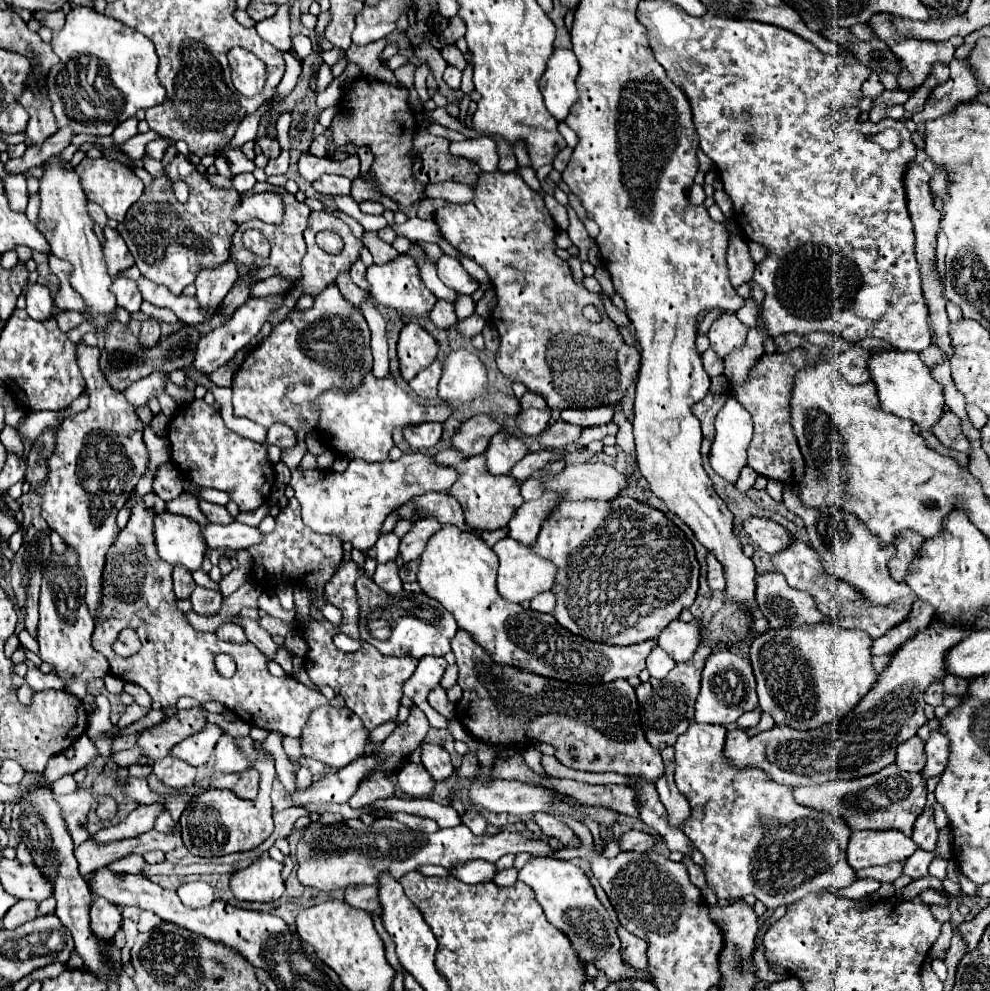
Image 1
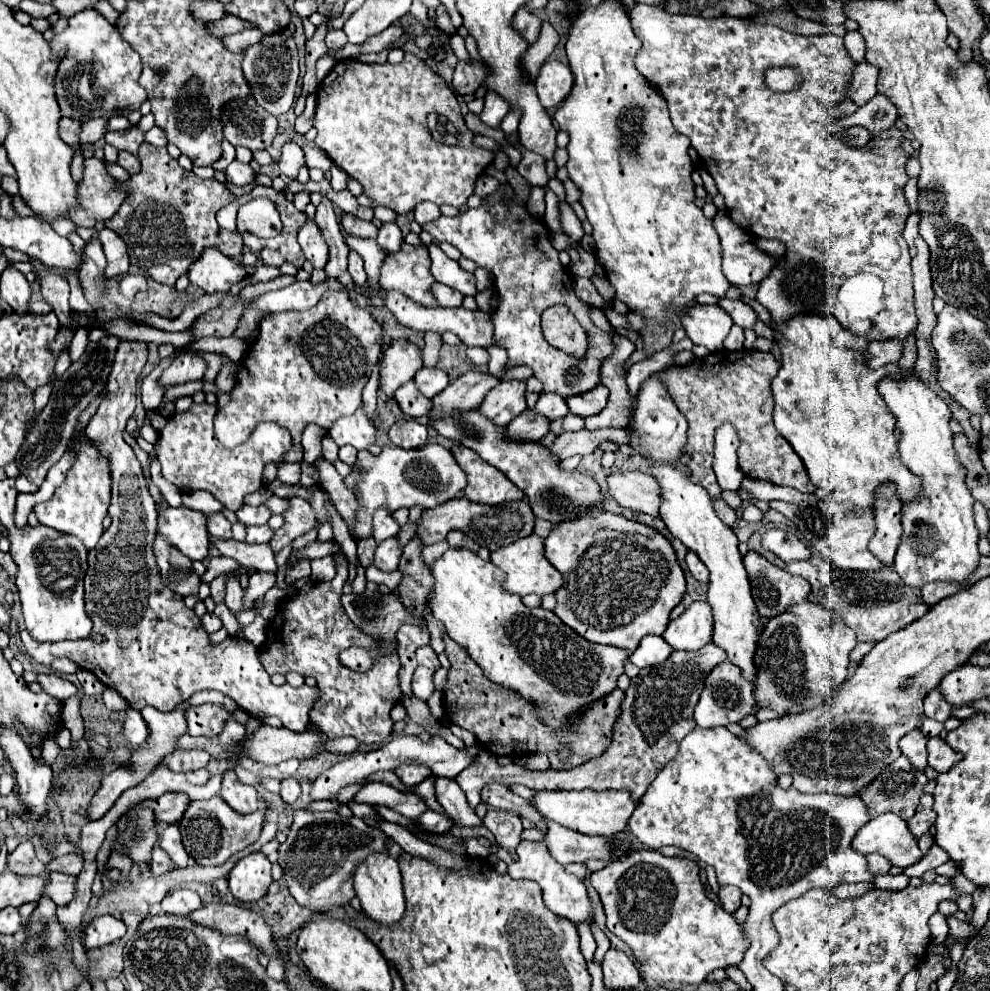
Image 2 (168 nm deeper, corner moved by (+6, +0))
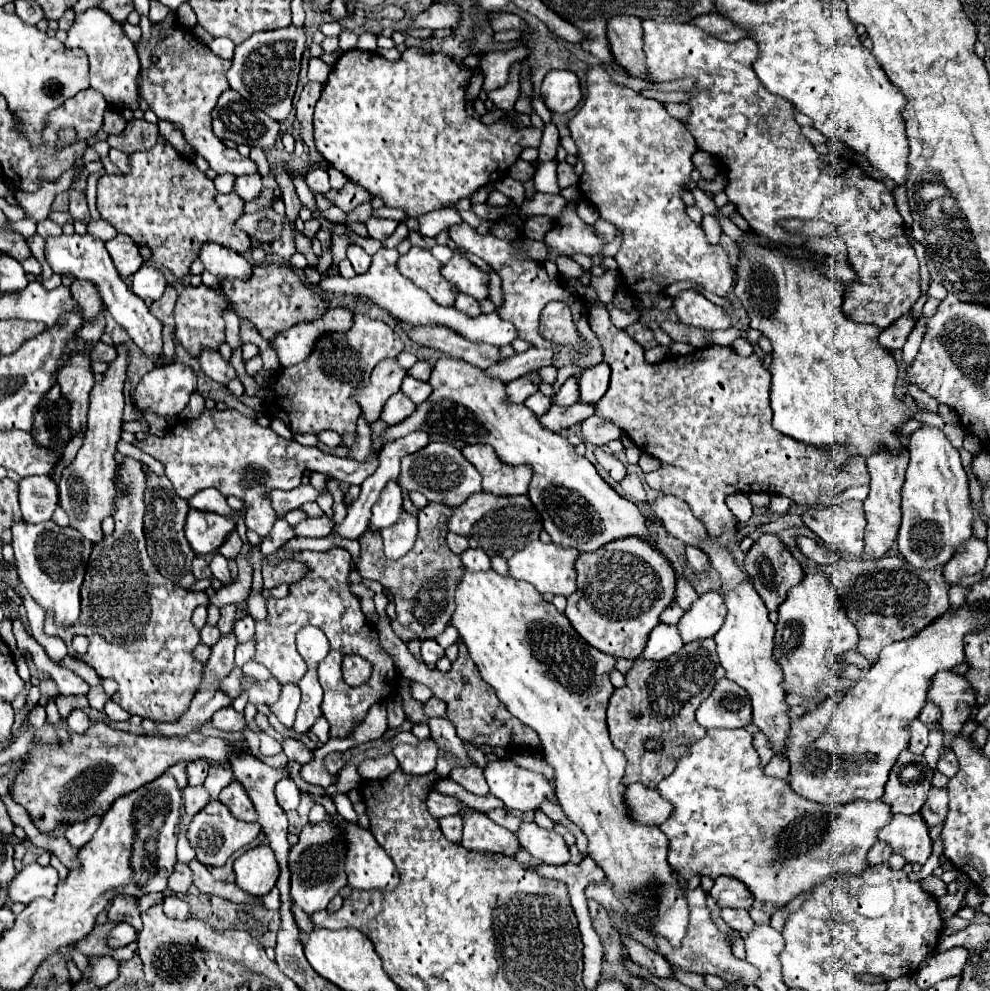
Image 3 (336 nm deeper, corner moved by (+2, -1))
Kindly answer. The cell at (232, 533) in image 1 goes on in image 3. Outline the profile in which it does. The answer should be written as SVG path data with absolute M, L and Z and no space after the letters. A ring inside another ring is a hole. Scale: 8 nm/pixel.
M282 518L282 520L278 520L278 522L274 524L274 528L270 530L270 534L262 540L260 550L262 550L262 554L272 554L272 552L276 552L284 542L292 540L294 536L296 536L296 534L294 534L294 526L290 526L290 524Z

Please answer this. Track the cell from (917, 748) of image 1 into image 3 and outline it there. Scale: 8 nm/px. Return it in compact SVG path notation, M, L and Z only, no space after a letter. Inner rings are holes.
M914 720L910 726L910 750L914 754L922 754L928 746L928 728L920 720Z

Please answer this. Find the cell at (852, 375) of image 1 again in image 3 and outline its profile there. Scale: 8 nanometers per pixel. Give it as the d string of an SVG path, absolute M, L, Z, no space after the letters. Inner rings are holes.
M908 312L908 314L904 314L904 316L900 316L892 326L888 326L886 330L882 330L878 342L880 342L886 350L890 350L890 352L900 350L900 348L904 346L906 338L908 338L908 334L914 330L916 324L918 324L918 318L914 316L914 312Z

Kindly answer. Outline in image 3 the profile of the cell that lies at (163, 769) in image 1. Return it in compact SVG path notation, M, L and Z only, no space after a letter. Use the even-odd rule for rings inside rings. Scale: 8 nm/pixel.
M212 766L210 772L208 772L208 776L206 776L204 786L206 786L206 790L210 792L212 798L218 798L220 790L226 788L232 780L234 780L234 774L232 774L230 768L224 768L224 766Z

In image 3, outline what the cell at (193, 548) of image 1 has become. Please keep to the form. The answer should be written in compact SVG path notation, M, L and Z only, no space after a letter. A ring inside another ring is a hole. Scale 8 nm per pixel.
M190 510L184 530L186 530L186 538L192 550L204 556L204 554L216 552L222 546L228 534L236 530L236 522L230 516Z

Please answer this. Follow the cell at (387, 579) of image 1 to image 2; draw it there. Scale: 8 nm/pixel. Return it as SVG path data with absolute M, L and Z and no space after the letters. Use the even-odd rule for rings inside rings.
M390 537L386 539L382 545L376 547L376 553L374 553L374 567L378 567L380 571L396 571L398 569L398 559L400 559L402 551L396 543L396 537Z

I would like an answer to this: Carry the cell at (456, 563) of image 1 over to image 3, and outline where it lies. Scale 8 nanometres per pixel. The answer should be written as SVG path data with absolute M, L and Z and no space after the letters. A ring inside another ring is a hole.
M464 570L464 576L456 588L456 612L452 616L452 624L460 632L462 642L468 646L470 658L478 666L480 676L496 690L498 700L504 702L506 710L514 714L514 718L518 718L538 734L542 742L542 756L554 768L554 788L562 812L588 838L588 856L604 870L606 880L614 886L614 894L622 894L622 898L626 896L626 914L630 918L636 918L640 912L650 908L644 902L634 902L634 896L654 898L654 910L658 914L646 928L678 948L682 938L686 936L688 926L686 896L666 860L668 842L662 830L658 826L634 822L630 818L630 812L626 810L626 786L622 784L626 758L618 748L614 748L608 736L606 708L610 694L614 692L608 680L608 672L614 668L616 658L584 642L566 620L566 616L560 614L554 604L546 602L534 586L510 576L504 578L494 570Z

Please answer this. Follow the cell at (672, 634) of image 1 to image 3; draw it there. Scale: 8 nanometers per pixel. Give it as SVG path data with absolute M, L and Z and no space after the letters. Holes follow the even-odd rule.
M710 590L702 594L692 608L678 622L678 630L684 642L712 638L726 618L726 604L722 590Z

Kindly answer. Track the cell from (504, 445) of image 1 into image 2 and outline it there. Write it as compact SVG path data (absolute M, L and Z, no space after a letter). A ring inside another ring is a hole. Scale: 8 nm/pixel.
M526 409L520 417L516 417L506 427L508 441L522 441L522 443L536 443L548 433L550 421L536 415L532 409Z

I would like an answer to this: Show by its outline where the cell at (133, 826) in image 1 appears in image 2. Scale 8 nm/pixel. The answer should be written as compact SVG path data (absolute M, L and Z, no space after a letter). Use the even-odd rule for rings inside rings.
M164 793L158 799L138 803L134 807L134 813L142 811L142 809L150 809L156 817L156 825L168 825L168 823L180 821L188 803L190 803L190 799L184 793Z

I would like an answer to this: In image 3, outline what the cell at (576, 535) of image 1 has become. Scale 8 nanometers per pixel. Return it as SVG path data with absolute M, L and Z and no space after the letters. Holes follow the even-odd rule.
M622 538L576 560L578 590L568 596L566 618L590 646L614 656L636 660L642 656L648 636L660 624L660 612L674 600L674 568L640 538Z

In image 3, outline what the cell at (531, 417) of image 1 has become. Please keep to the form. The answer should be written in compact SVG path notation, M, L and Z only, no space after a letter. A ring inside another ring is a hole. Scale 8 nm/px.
M568 378L560 392L554 396L554 404L562 404L562 406L572 406L574 402L578 402L578 380L576 378Z

